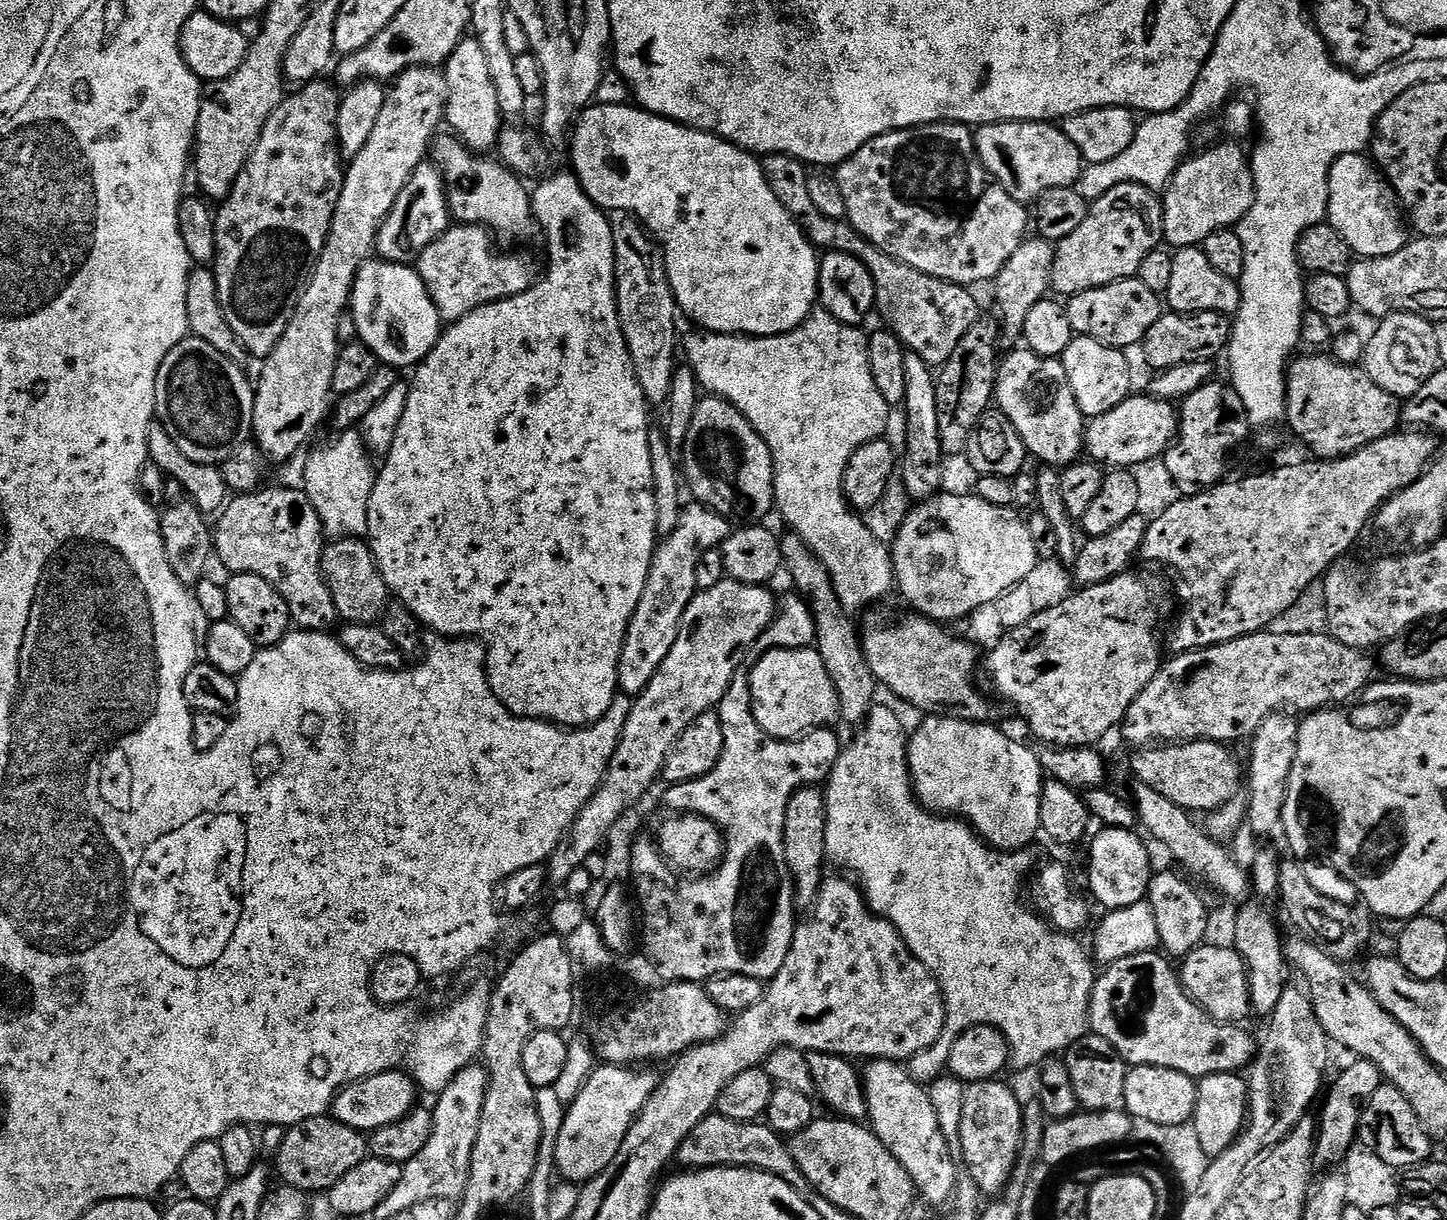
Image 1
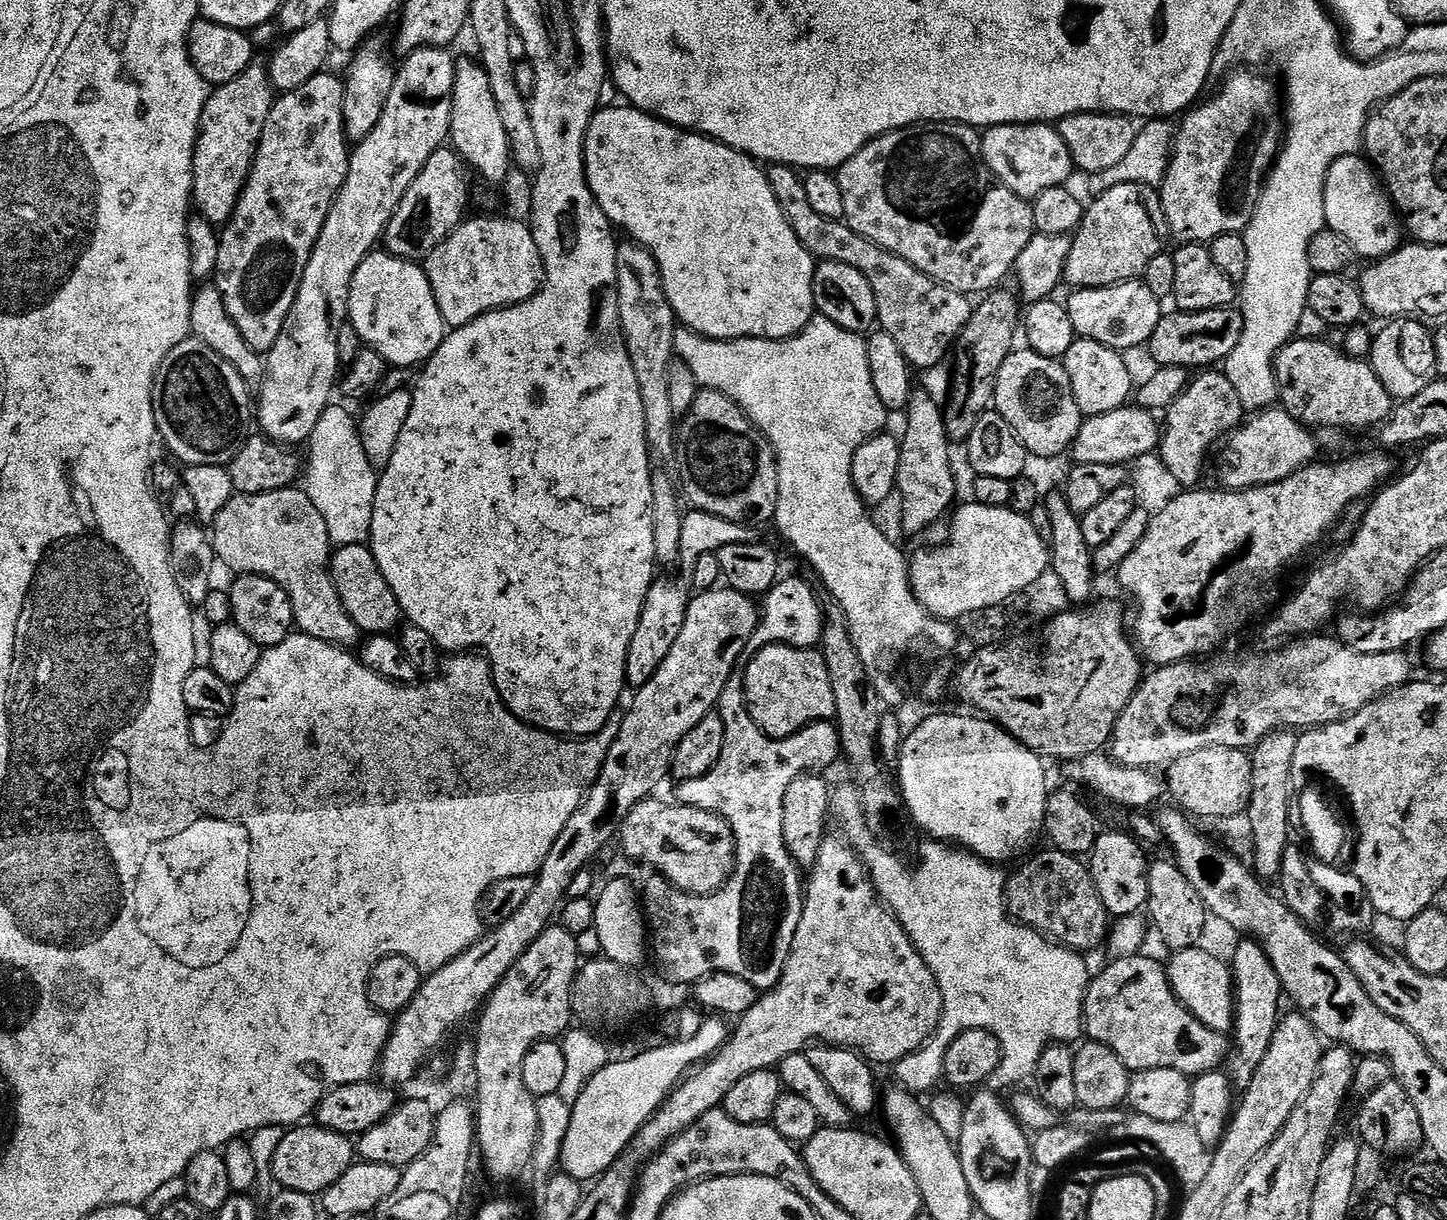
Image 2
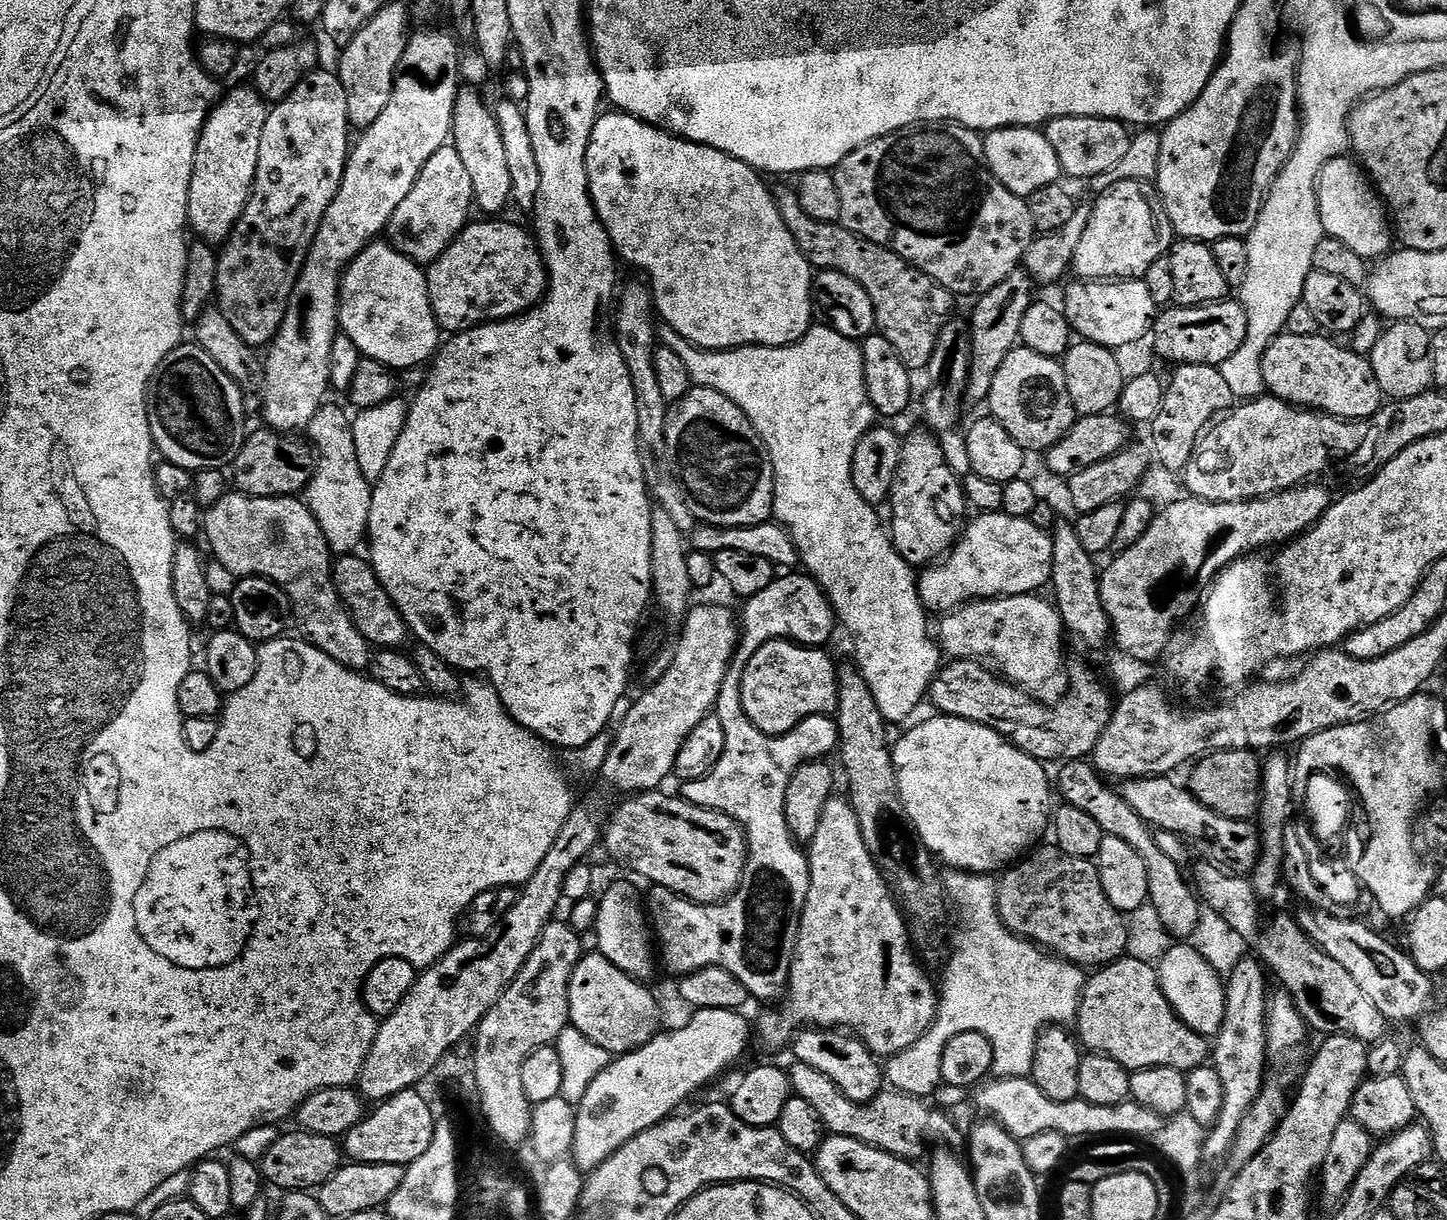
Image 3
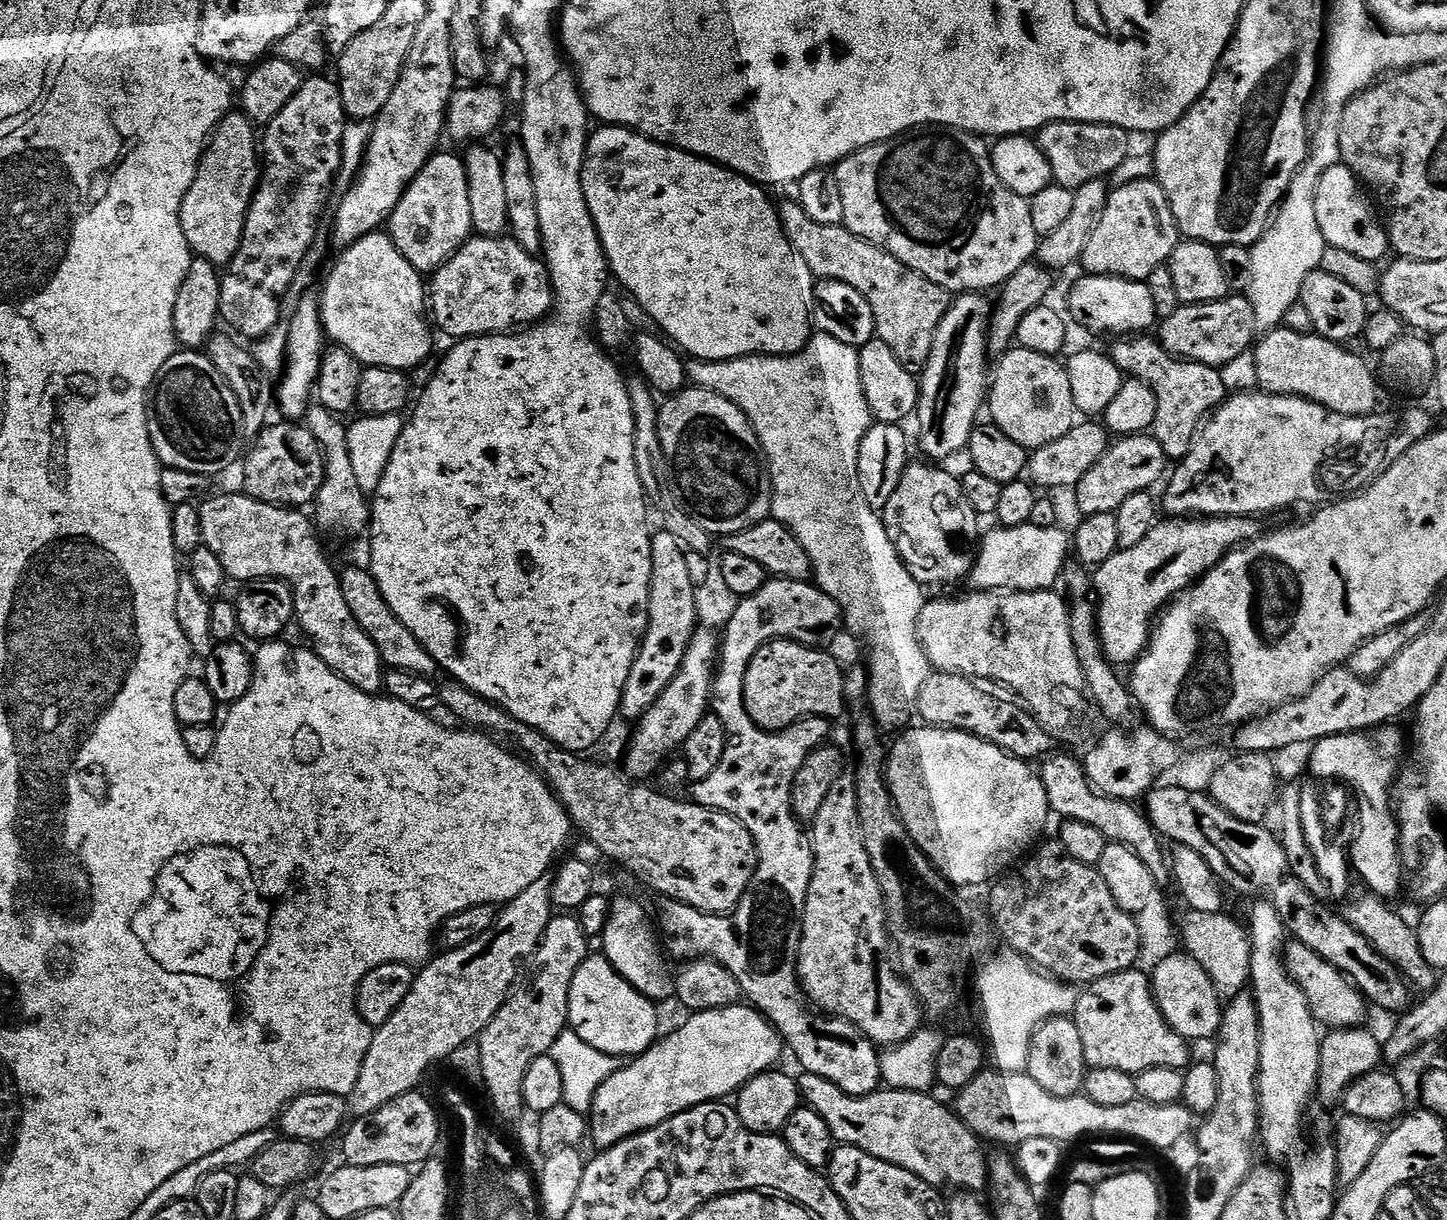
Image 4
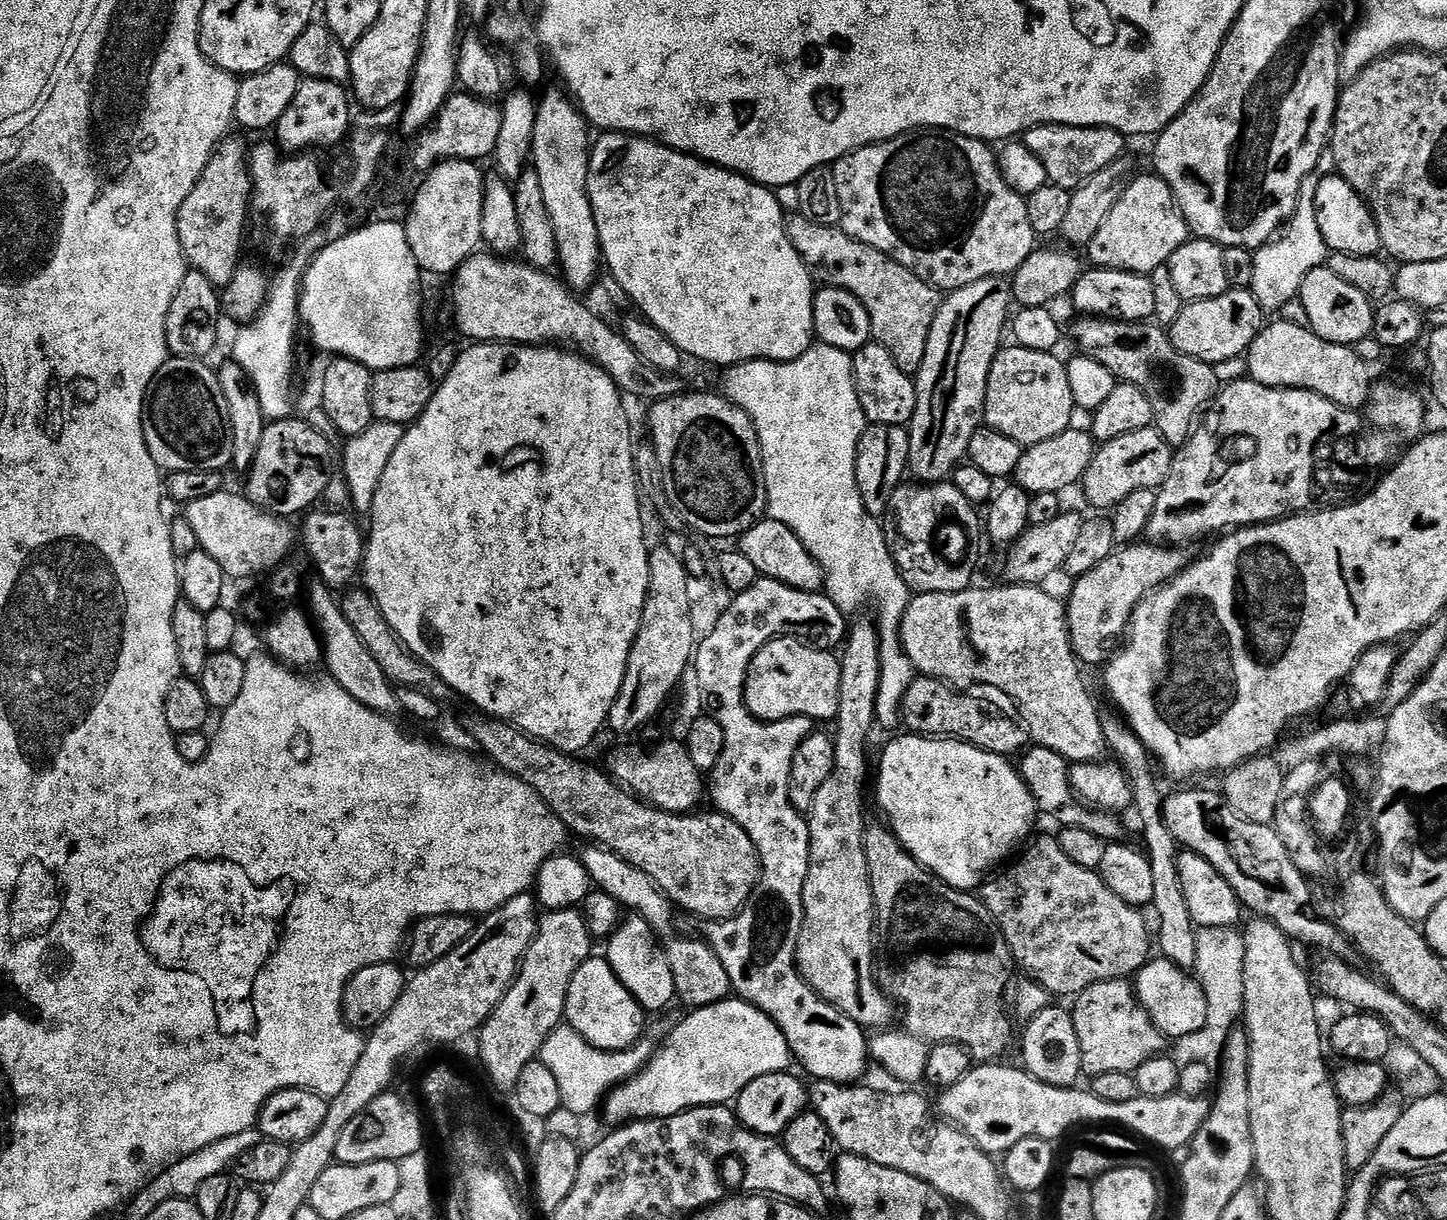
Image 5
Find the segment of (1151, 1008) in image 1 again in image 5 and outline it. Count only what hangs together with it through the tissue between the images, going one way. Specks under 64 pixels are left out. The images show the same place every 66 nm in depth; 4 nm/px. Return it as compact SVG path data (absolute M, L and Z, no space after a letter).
M1127 979L1108 980L1081 992L1071 1009L1074 1030L1078 1030L1078 1046L1082 1050L1082 1066L1089 1077L1130 1072L1135 1074L1142 1062L1153 1060L1165 1051L1166 1037L1156 1029Z

